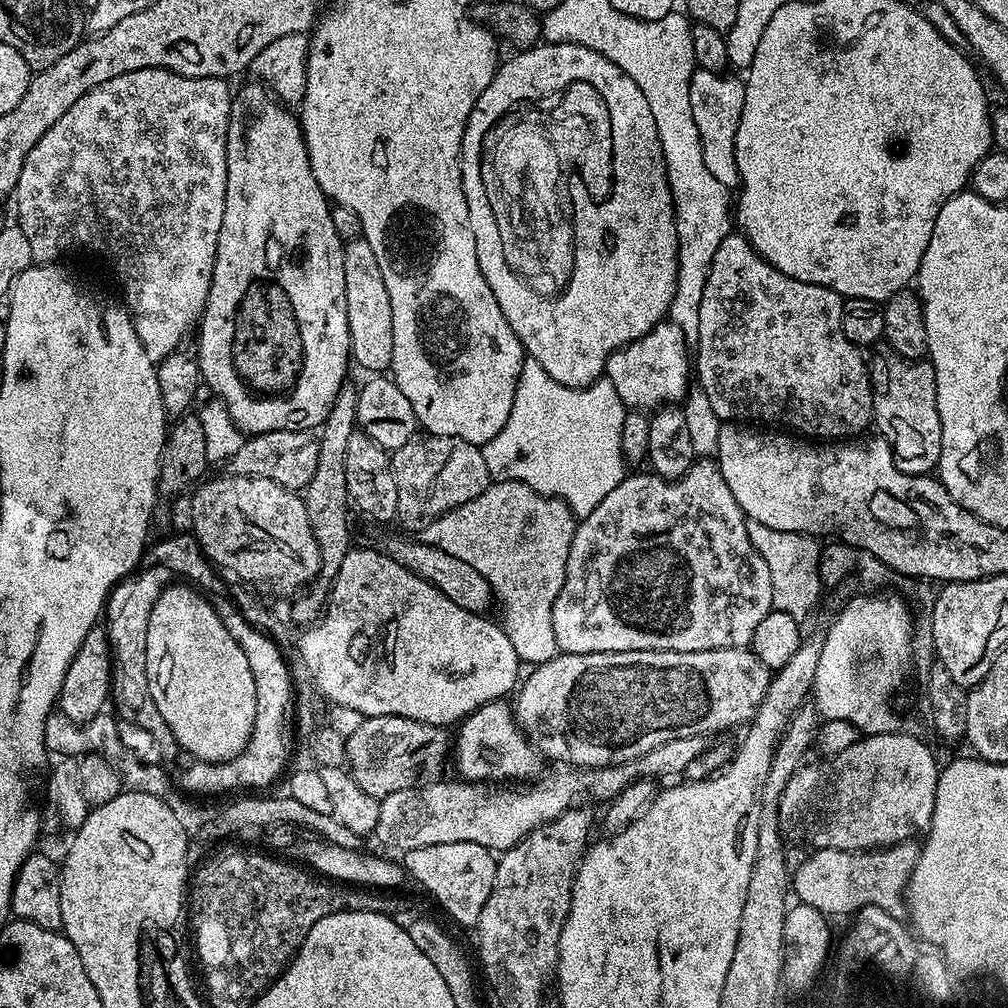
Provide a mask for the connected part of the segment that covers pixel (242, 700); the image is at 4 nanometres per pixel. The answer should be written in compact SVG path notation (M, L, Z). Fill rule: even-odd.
M173 582L162 590L158 602L154 602L154 610L150 610L150 622L146 626L146 678L149 679L150 696L154 700L158 714L162 716L166 726L173 734L173 738L184 752L196 756L197 761L211 760L232 760L250 742L250 734L254 726L254 714L256 713L256 683L254 674L250 670L250 662L246 662L246 654L242 654L242 646L238 646L235 636L230 634L215 606L207 595L203 596L199 587L191 583Z

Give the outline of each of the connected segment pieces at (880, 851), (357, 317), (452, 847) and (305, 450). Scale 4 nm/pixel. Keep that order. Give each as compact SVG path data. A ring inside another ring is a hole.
M905 842L892 844L888 848L878 848L867 852L847 852L837 848L818 848L811 853L800 865L795 865L790 876L790 888L795 899L801 904L814 906L819 912L823 912L829 918L835 916L848 916L860 911L864 907L873 904L888 911L890 915L903 917L906 912L905 900L908 879L914 870L916 860L920 856L920 849L915 843Z
M362 238L349 240L344 245L344 257L342 258L342 270L346 270L346 318L350 330L350 356L360 368L365 368L368 374L384 374L392 367L392 355L394 354L394 317L390 314L390 294L386 294L386 282L382 278L382 269L378 266L378 258L374 258L374 250L370 250L370 242Z
M454 842L453 844L439 844L425 848L409 848L403 853L402 863L405 873L412 876L457 920L460 924L475 926L482 914L482 906L486 906L486 898L490 898L490 890L494 886L496 877L497 857L489 849L474 842Z
M311 431L257 432L249 435L238 446L238 454L230 461L230 472L234 476L257 476L280 483L283 487L303 490L311 482L318 465L318 439Z

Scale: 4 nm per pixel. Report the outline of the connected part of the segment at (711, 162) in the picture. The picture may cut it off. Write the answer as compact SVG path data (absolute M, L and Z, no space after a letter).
M697 68L690 82L690 114L698 125L698 138L702 138L702 159L710 174L729 190L739 189L740 175L736 161L736 139L744 105L744 80L724 72L711 72Z

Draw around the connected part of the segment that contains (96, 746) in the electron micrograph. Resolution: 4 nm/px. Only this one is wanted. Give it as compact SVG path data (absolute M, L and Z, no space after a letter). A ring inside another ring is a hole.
M53 711L47 722L44 723L44 745L48 747L49 753L60 756L86 756L90 752L98 752L100 756L106 758L118 770L120 783L127 791L154 794L164 798L168 792L168 776L163 772L161 765L147 764L140 756L126 750L126 744L116 744L116 737L122 734L122 728L115 719L104 720L97 718L88 720L84 724L71 720L64 712ZM120 726L120 727L119 727ZM160 768L162 769L160 769Z

